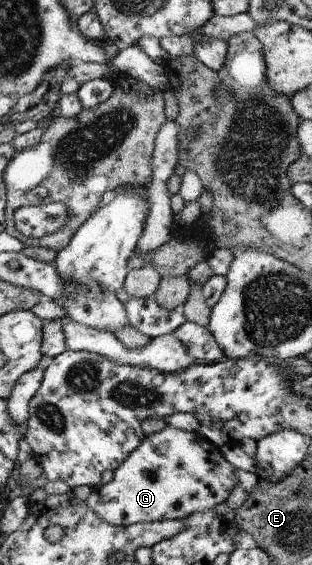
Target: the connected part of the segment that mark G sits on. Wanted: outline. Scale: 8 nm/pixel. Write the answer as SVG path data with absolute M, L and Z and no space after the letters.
M168 426L149 435L114 473L113 480L93 489L86 503L100 519L115 526L183 520L197 511L227 503L239 491L239 467L223 456L207 435Z

